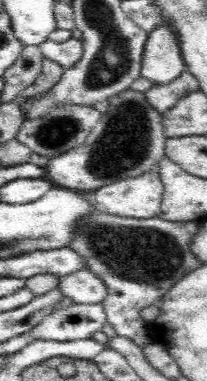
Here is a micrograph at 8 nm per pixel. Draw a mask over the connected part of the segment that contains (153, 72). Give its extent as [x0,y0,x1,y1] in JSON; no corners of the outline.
[141,22,185,86]

